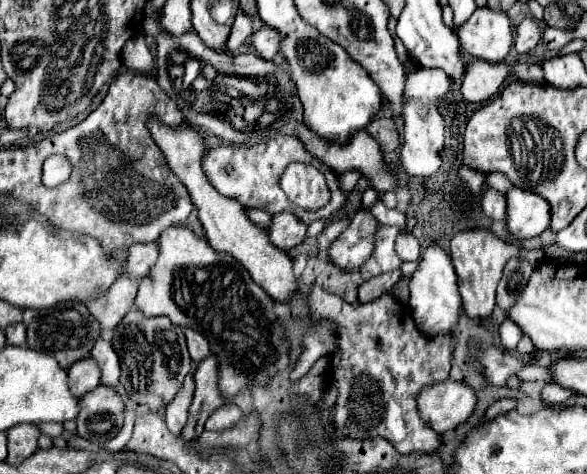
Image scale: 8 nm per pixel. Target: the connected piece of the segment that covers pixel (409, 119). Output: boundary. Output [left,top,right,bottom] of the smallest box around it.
[399,68,451,178]

